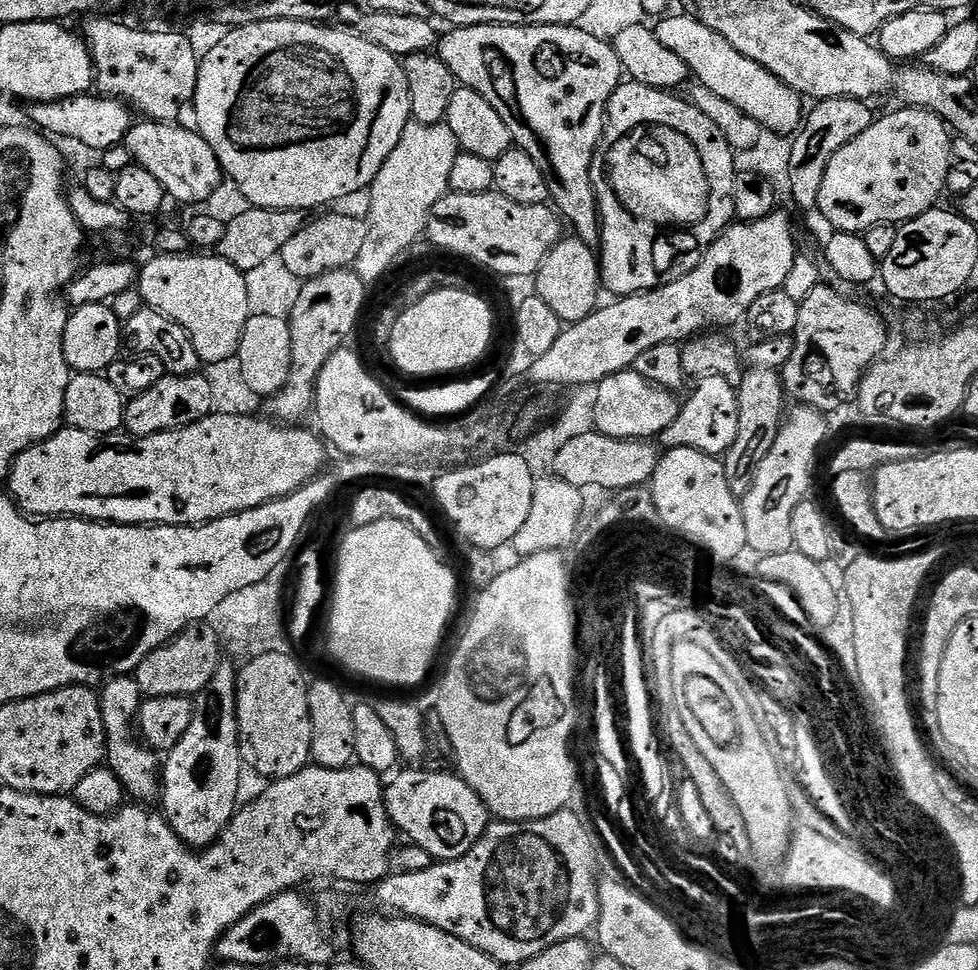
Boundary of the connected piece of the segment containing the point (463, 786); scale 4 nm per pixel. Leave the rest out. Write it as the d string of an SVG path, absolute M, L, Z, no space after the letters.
M451 771L399 772L391 777L392 781L387 781L384 789L388 819L399 831L401 828L436 862L457 860L477 844L488 828L490 813L482 797L469 784Z

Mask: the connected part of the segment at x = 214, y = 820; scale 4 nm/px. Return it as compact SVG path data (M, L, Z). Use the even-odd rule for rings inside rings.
M228 662L221 663L220 669L210 682L195 697L193 721L181 740L167 753L162 764L162 815L168 825L178 834L180 841L192 850L203 850L216 843L238 811L236 795L240 792L240 731L238 730L238 698L236 685L238 672Z

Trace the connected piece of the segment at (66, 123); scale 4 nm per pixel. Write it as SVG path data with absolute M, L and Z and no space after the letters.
M99 94L67 96L65 100L51 102L32 102L27 108L28 116L33 120L29 121L43 133L54 138L57 136L76 138L83 145L95 149L100 154L116 144L123 144L134 127L133 113L124 101Z

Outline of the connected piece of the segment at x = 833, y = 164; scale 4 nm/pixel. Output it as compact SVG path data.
M903 106L895 110L897 112L888 112L881 120L880 117L873 119L872 125L862 130L858 138L846 142L826 166L826 174L816 192L816 208L833 223L837 232L862 234L870 226L879 224L899 226L905 220L912 220L937 207L939 200L936 199L940 191L945 191L948 170L952 166L953 133L944 119L933 112Z

